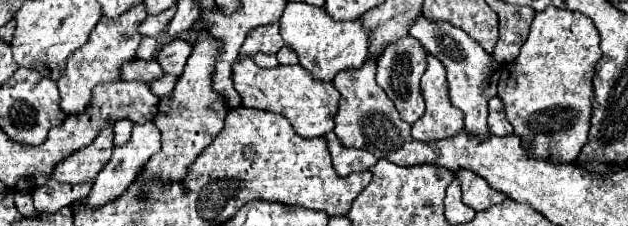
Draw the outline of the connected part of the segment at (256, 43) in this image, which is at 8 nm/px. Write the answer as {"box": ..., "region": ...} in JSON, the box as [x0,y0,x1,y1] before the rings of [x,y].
{"box":[239,23,283,59],"region":[[[277,23],[263,25],[259,29],[253,29],[247,35],[247,39],[239,51],[239,55],[241,55],[239,59],[251,57],[255,53],[273,53],[275,55],[281,47],[283,47],[283,39],[279,35],[279,25]]]}

